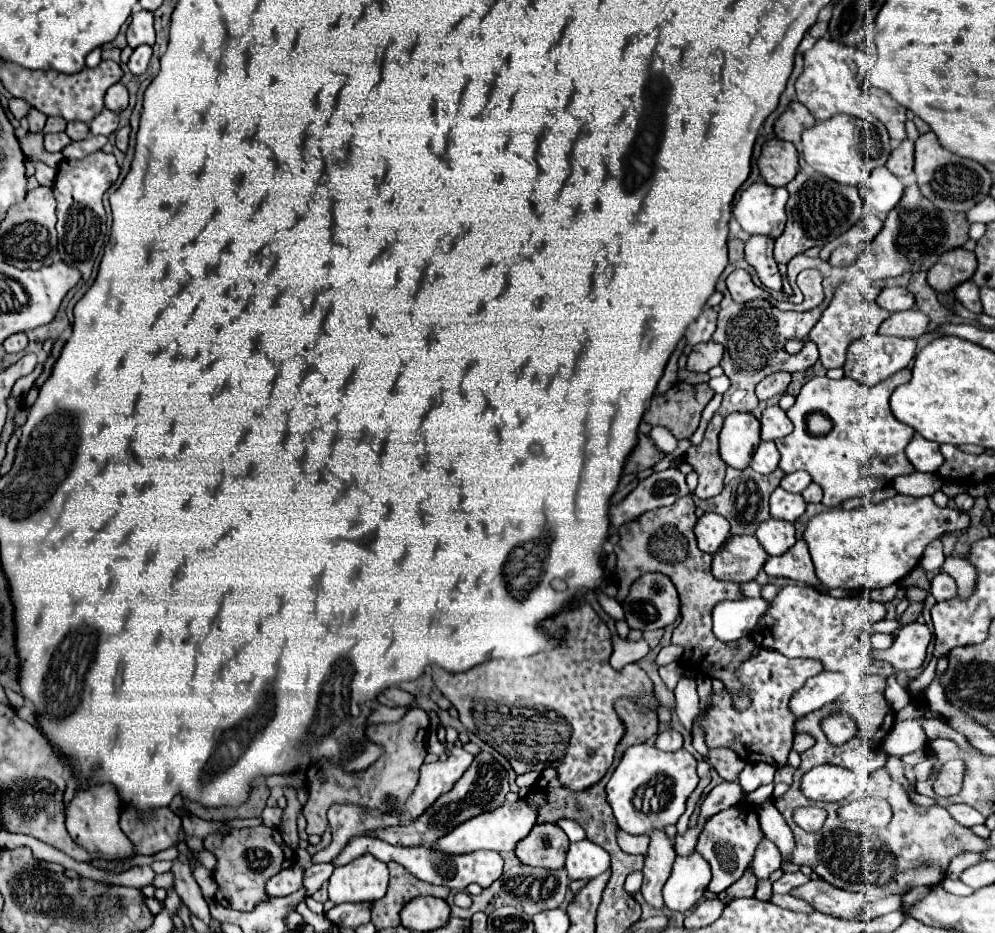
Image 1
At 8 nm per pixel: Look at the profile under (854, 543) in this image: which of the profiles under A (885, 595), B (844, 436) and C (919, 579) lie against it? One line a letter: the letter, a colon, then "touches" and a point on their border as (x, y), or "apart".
A: touches (883, 587)
B: touches (832, 508)
C: touches (907, 574)

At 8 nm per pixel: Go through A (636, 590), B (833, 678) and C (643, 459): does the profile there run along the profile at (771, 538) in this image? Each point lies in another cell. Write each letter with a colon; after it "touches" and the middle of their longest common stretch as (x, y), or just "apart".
A: apart
B: apart
C: apart

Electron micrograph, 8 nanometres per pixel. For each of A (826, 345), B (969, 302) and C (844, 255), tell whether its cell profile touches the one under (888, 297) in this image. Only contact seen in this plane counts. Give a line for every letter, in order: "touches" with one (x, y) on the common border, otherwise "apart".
A: touches (883, 307)
B: apart
C: apart

